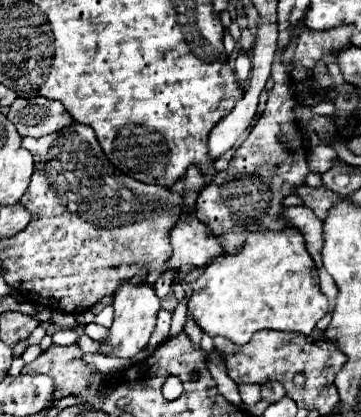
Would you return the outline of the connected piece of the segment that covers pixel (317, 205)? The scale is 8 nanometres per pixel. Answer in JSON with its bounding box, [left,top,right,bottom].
[296,185,342,221]

